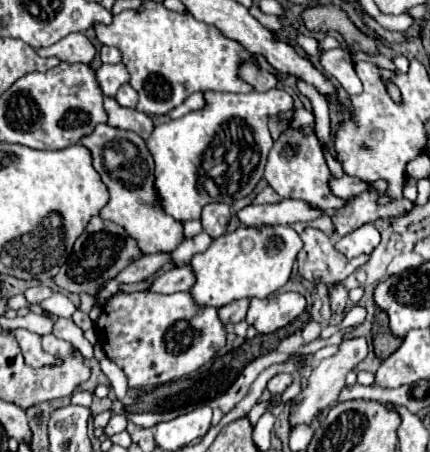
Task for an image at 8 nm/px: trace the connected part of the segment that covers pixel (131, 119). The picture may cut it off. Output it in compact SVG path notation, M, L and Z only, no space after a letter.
M104 98L104 108L108 112L108 124L122 130L132 130L144 140L150 138L154 130L154 122L148 114L142 114L138 110L124 110L114 98Z

